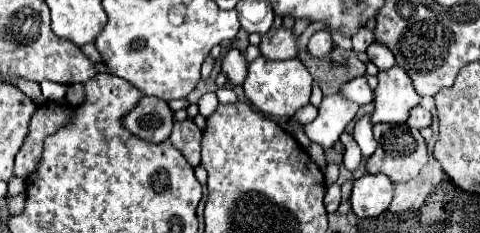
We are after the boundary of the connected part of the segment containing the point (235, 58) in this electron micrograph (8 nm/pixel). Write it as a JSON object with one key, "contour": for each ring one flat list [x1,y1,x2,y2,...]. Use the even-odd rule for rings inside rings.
{"contour":[[230,49,222,59,222,73,232,85,242,85,246,79,246,59,238,49]]}

